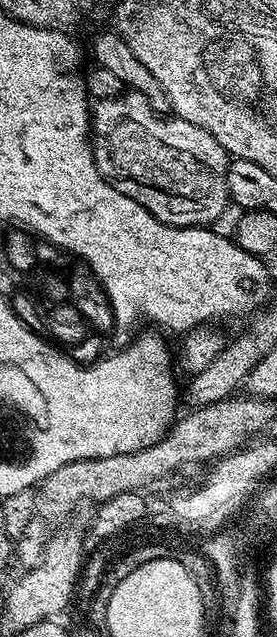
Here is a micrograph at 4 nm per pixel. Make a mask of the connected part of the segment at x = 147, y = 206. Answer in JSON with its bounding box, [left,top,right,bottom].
[93,89,229,227]

